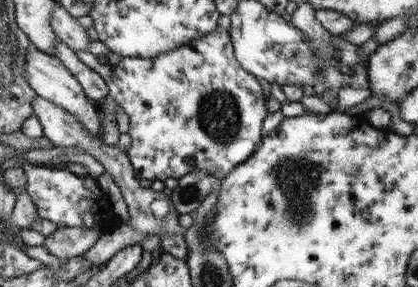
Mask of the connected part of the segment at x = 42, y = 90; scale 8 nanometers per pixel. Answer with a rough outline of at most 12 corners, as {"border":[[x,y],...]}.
{"border":[[30,46],[26,82],[99,136],[100,117],[56,56]]}

